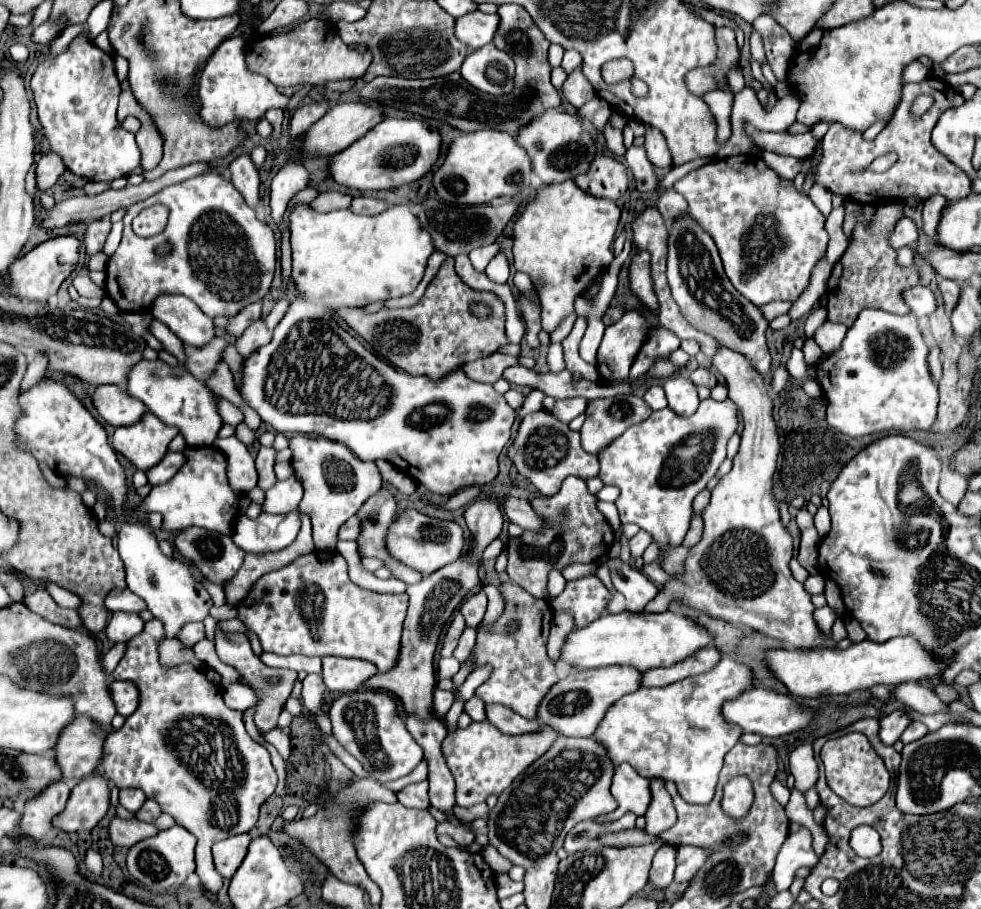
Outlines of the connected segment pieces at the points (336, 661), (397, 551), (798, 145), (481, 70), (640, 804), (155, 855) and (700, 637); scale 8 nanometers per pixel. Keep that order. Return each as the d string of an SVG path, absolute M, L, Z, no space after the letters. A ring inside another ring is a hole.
M323 657L323 671L329 691L349 693L357 691L367 679L371 679L377 673L377 667L365 659Z
M407 509L391 523L387 537L385 537L385 547L389 555L401 561L403 565L415 571L421 571L421 573L433 573L441 569L443 565L459 559L461 547L463 547L463 531L457 523L433 519L415 509Z
M747 127L747 133L753 137L757 147L765 151L773 151L777 155L807 159L813 155L817 147L817 141L809 131L801 135L791 135L791 133L765 133L765 131L755 131L753 127Z
M493 43L477 51L471 51L461 65L463 79L475 89L489 95L511 93L513 73L515 73L513 59L505 51L499 51Z
M627 763L617 767L617 771L613 775L613 783L611 783L611 795L615 797L619 807L607 816L598 818L599 822L615 821L625 813L645 815L647 807L651 803L649 781L645 777L637 775L637 771L633 771L633 767L629 767ZM621 773L629 773L629 777L623 777L623 781L621 781Z
M173 825L157 835L135 843L127 853L127 871L131 877L141 881L147 887L169 891L181 887L183 881L195 871L195 839L189 831Z
M623 611L617 615L603 615L593 623L573 629L563 647L559 661L565 661L571 669L597 669L609 665L629 665L637 671L653 667L669 667L687 655L703 649L713 641L713 635L697 625L689 617L681 617L673 611L659 615L653 613L631 613Z

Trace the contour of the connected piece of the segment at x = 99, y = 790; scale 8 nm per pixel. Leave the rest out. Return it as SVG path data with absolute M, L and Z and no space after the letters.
M85 777L67 801L67 807L53 817L53 827L67 833L91 831L109 811L109 781L105 777Z

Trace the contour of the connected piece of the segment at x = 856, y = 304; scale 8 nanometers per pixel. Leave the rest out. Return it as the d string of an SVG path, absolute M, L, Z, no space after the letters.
M885 201L885 203L879 205L871 227L857 225L853 229L853 243L847 247L843 257L835 263L833 273L829 277L827 311L831 309L831 315L829 315L831 321L845 323L845 325L851 327L853 321L857 319L859 311L865 309L865 307L883 309L883 311L889 311L889 313L895 313L895 315L909 313L909 307L901 299L901 291L909 289L909 287L915 287L919 277L917 277L917 271L901 269L901 267L895 265L897 251L891 249L889 243L887 243L889 231L893 229L893 225L899 217L903 217L901 205L897 201L893 201L893 203Z

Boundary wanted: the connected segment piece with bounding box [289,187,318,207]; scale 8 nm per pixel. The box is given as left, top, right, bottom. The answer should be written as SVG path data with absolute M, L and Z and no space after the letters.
M306 187L305 189L301 190L298 192L290 201L289 207L292 205L295 205L297 203L307 203L309 204L315 197L317 197L318 192L311 188L311 187Z

